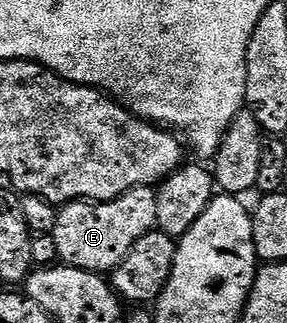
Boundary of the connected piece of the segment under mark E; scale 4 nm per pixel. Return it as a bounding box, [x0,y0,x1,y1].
[54,187,158,274]

